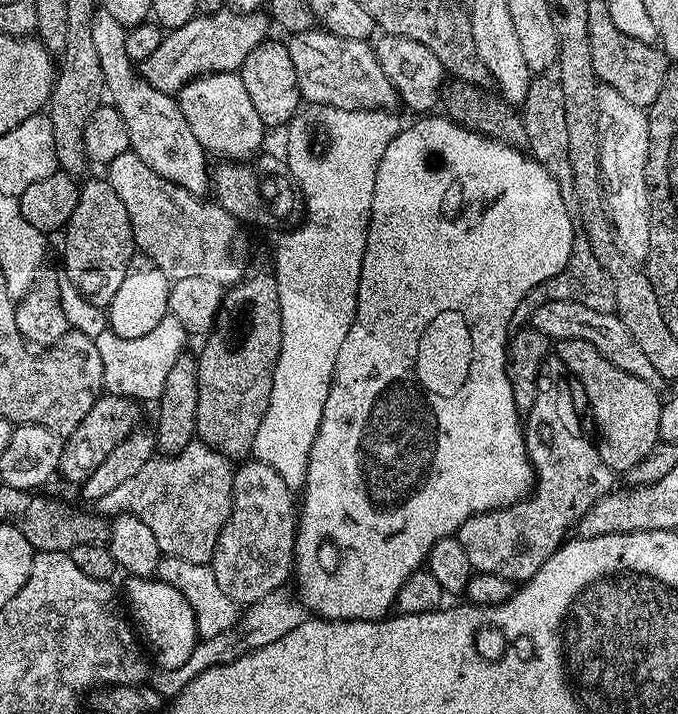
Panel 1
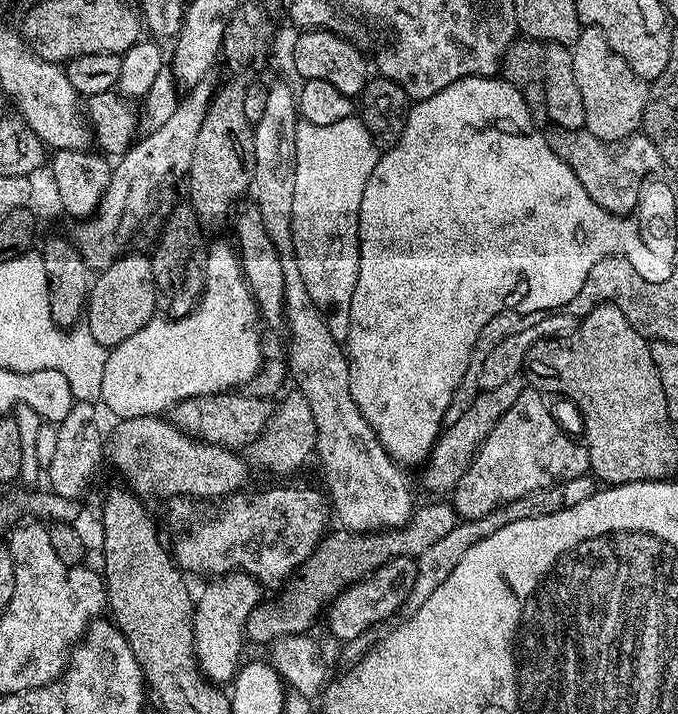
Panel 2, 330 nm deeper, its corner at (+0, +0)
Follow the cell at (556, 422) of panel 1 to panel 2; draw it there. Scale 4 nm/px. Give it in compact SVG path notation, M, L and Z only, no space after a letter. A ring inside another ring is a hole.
M526 386L522 394L518 394L518 402L498 418L498 426L490 430L486 442L478 450L478 454L472 460L472 465L462 474L458 486L450 494L450 503L456 510L460 520L473 520L482 518L482 514L490 514L490 510L500 508L506 502L514 502L531 492L537 492L540 488L550 488L561 478L570 476L587 476L590 469L588 466L588 449L579 439L571 440L560 429L558 421L552 417L548 404L537 389Z

